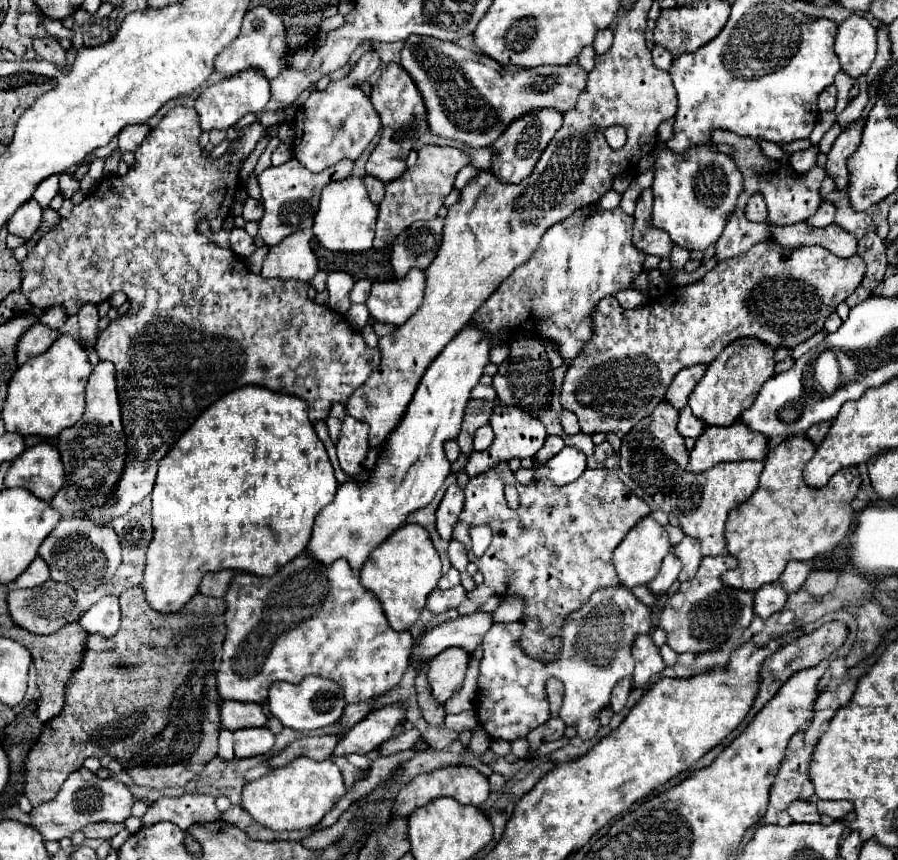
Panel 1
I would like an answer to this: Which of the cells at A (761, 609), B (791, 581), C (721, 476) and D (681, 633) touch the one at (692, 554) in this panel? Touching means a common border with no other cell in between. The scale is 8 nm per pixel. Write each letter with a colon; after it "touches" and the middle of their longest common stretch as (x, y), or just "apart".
A: apart
B: apart
C: touches (699, 543)
D: touches (696, 571)

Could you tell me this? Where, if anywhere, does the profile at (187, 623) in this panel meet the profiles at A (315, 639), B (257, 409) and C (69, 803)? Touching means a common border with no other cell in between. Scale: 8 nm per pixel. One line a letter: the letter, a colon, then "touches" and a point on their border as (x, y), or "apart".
A: touches (221, 651)
B: touches (163, 612)
C: touches (60, 787)

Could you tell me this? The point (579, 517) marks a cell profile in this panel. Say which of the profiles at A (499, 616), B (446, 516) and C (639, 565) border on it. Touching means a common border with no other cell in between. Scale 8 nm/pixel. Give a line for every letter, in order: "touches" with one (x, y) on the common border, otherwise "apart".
A: touches (519, 599)
B: touches (459, 514)
C: touches (619, 544)

